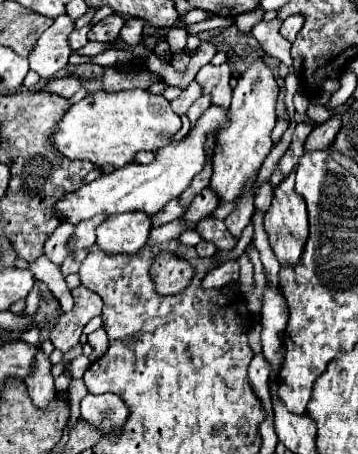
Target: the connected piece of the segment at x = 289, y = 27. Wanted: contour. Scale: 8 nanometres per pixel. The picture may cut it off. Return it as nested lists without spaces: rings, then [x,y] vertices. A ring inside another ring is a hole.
[[[290,16],[282,22],[282,28],[280,28],[280,34],[288,40],[288,42],[294,42],[296,40],[296,34],[300,32],[304,24],[304,18],[302,16]]]

